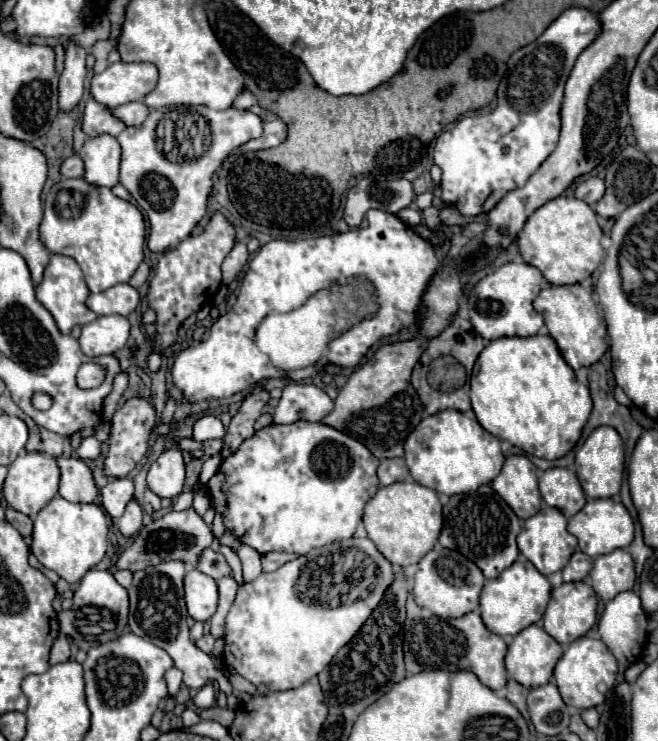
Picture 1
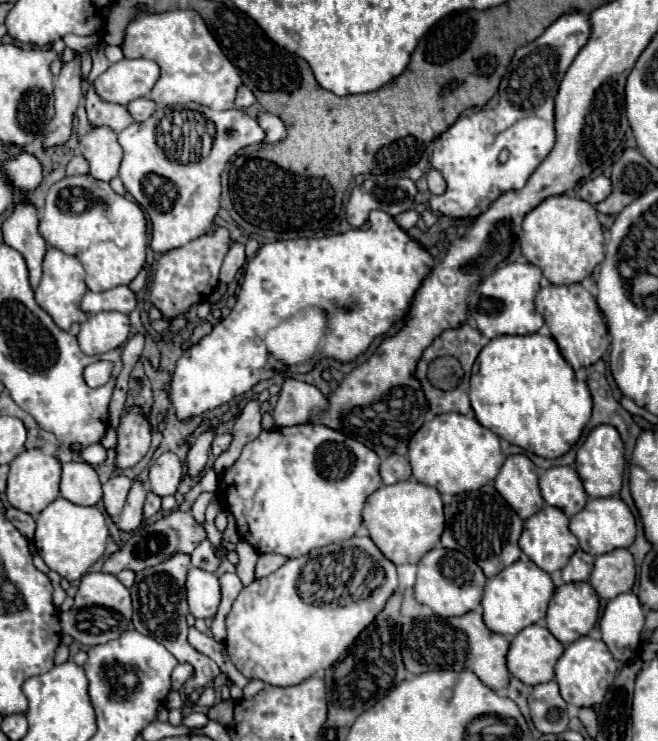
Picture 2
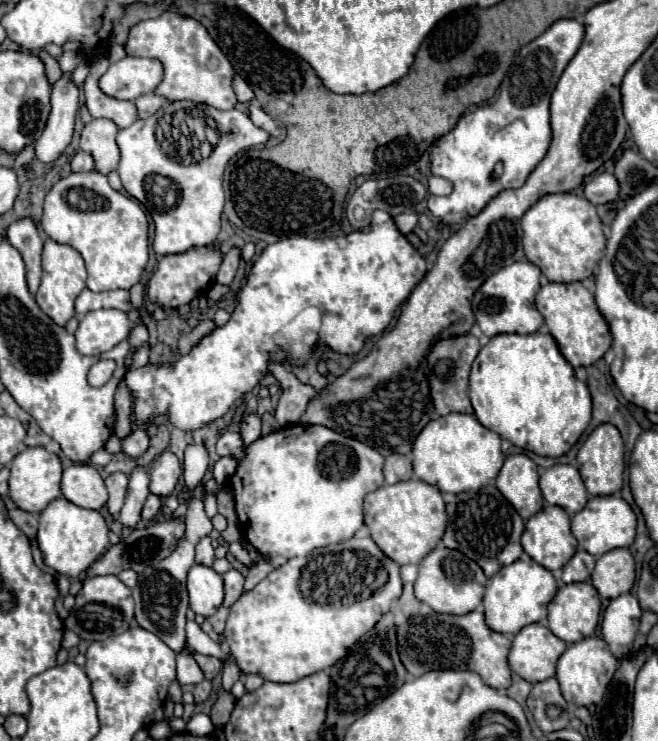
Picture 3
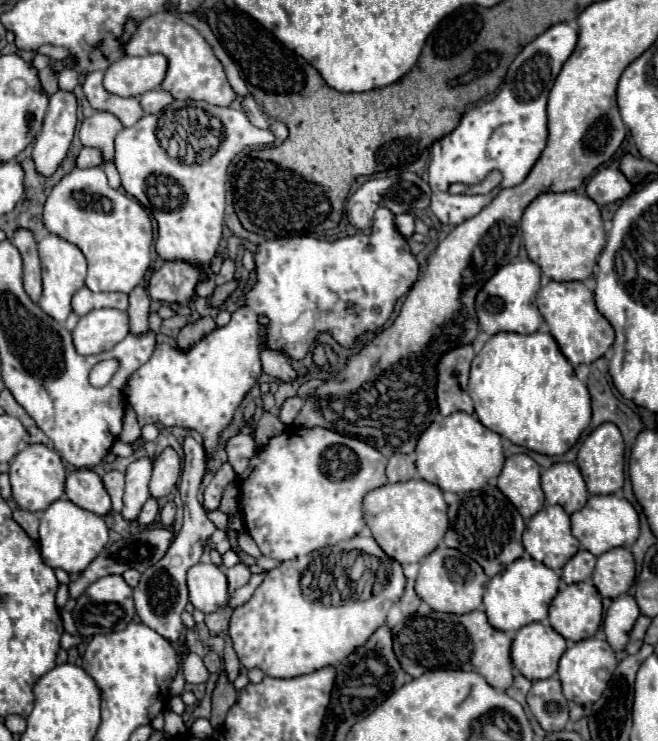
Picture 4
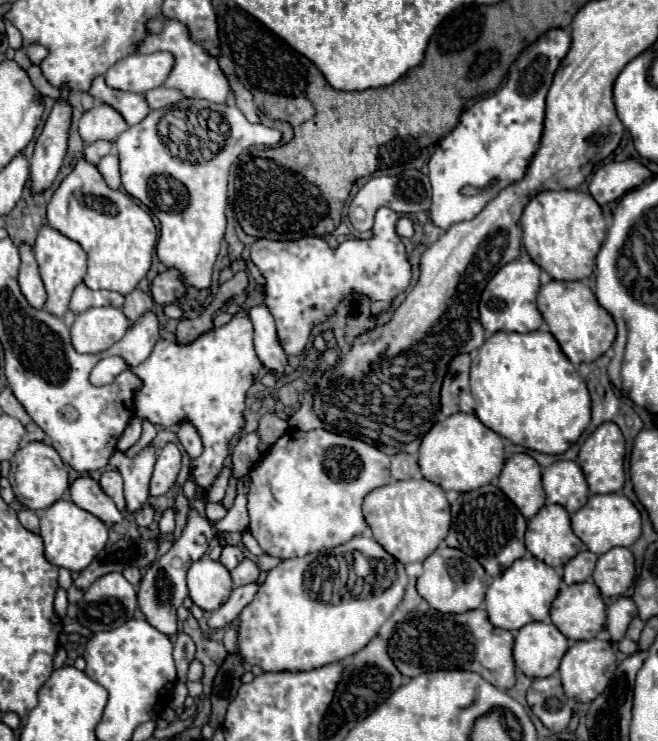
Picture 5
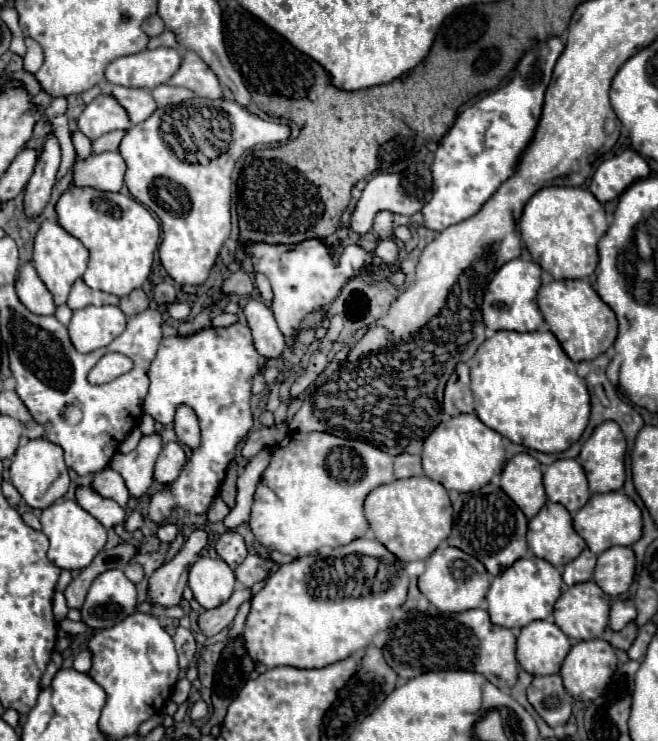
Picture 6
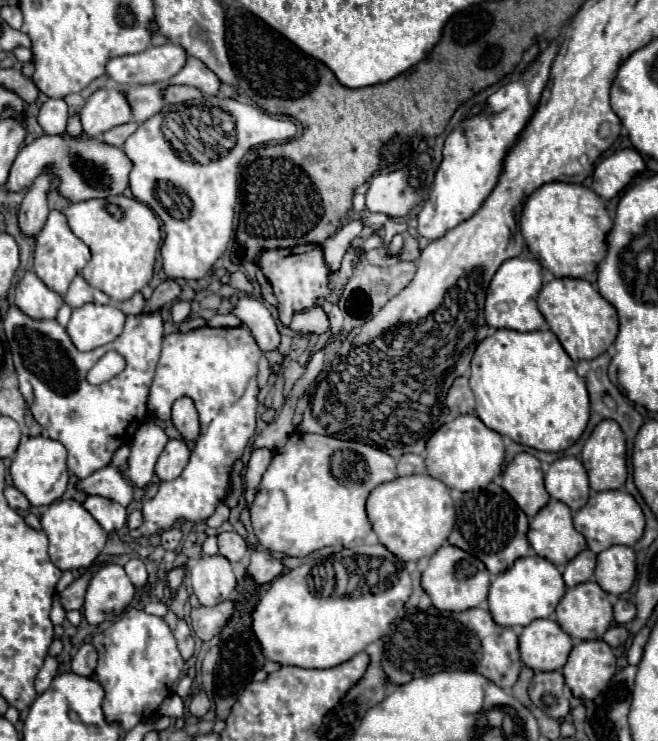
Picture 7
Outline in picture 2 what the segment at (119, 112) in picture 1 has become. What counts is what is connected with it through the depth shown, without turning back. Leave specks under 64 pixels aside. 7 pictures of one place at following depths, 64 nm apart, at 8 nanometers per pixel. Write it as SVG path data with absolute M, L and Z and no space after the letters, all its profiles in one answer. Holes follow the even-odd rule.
M138 98L138 100L132 100L130 104L126 104L126 110L130 112L134 122L148 120L152 116L154 108L156 108L156 104L152 100L148 100L148 98Z

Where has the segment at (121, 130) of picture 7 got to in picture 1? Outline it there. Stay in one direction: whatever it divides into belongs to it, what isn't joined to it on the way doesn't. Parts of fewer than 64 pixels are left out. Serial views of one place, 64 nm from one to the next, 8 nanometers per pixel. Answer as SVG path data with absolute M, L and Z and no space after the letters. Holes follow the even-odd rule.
M76 154L70 156L70 158L66 158L62 162L62 166L60 166L60 174L64 178L80 178L84 174L84 162L82 162L82 158L76 156Z

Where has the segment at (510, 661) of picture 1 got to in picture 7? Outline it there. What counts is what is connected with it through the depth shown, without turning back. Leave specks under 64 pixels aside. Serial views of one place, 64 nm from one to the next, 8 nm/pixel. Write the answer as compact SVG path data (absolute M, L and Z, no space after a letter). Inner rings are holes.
M534 620L520 634L520 660L534 672L562 670L574 642L552 620Z

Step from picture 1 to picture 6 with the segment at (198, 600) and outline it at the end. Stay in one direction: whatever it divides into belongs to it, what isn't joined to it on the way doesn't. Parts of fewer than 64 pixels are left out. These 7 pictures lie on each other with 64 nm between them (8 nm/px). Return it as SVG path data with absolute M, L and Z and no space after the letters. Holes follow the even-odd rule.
M200 556L190 566L188 586L194 592L194 600L210 610L224 604L234 590L234 574L230 566L220 558Z

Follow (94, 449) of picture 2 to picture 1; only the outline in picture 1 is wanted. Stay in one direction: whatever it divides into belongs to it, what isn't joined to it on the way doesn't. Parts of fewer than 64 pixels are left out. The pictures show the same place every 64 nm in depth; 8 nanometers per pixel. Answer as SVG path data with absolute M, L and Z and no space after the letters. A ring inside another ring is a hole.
M84 436L76 454L80 458L94 458L94 436Z

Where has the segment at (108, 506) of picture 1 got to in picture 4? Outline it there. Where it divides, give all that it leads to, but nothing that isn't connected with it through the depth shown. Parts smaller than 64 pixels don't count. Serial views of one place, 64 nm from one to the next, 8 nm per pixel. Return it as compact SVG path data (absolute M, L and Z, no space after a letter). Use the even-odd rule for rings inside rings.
M112 470L108 472L104 478L104 486L112 498L112 510L114 512L120 512L122 510L122 496L124 496L124 484L126 484L126 478L122 472L118 470Z

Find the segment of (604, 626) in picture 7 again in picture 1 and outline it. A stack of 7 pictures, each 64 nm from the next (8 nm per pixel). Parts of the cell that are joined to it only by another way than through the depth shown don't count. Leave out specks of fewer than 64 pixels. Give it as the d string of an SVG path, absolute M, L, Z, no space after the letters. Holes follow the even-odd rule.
M568 582L552 588L544 612L544 630L562 646L584 636L596 624L598 598L588 582Z

